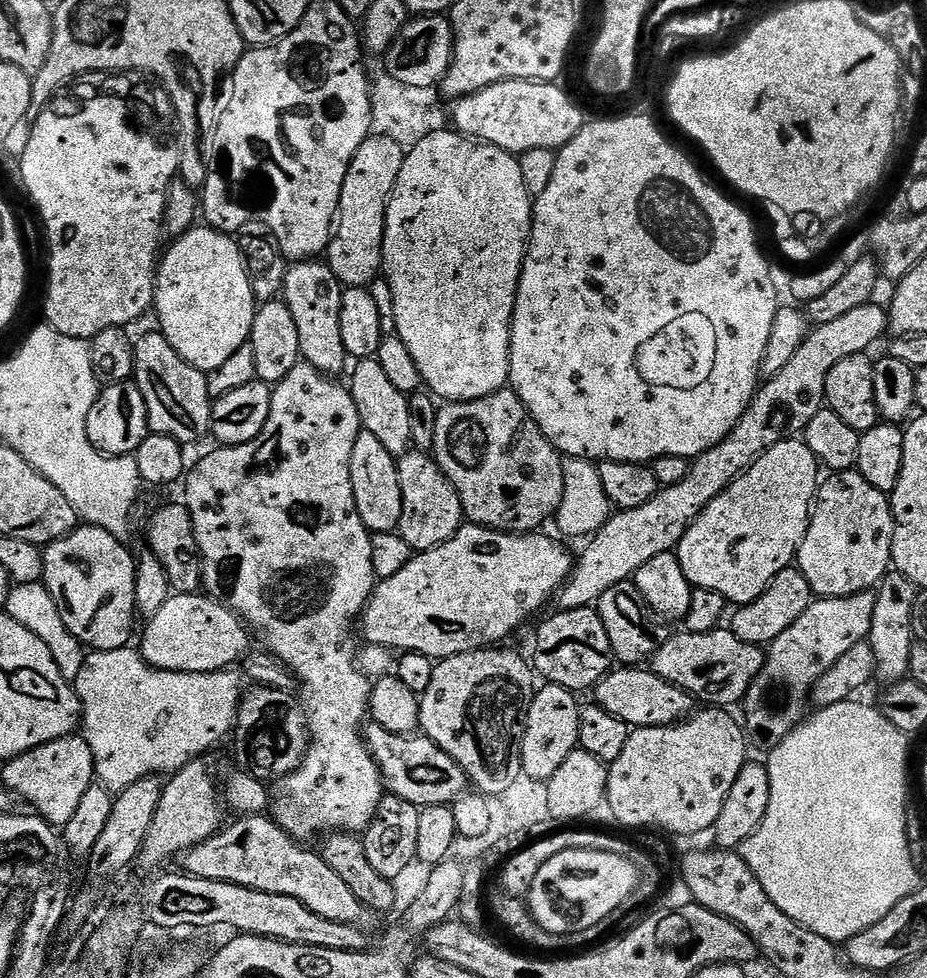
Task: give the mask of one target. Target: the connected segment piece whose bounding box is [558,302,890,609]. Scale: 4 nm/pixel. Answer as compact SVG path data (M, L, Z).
M876 302L854 306L854 310L850 310L850 314L842 314L842 318L836 319L835 322L815 325L802 342L802 346L798 346L794 358L790 358L790 362L786 362L786 366L782 366L782 370L778 370L776 376L765 379L759 385L750 406L742 414L742 418L734 428L714 447L703 452L701 456L695 457L689 463L688 473L686 478L682 478L682 482L669 488L661 488L654 494L654 498L650 498L644 506L617 511L591 536L585 543L588 545L585 546L584 553L575 557L572 573L560 587L559 607L561 609L586 608L595 605L601 594L610 590L610 586L631 581L639 568L646 566L646 562L650 562L650 558L658 558L658 554L673 551L680 543L680 539L684 537L684 531L695 522L698 514L702 514L705 506L718 494L726 491L767 448L803 433L810 418L814 418L814 414L818 414L821 408L825 407L826 374L830 374L830 369L836 363L842 362L842 358L853 356L859 352L867 353L868 347L883 334L884 330L886 332L889 326L887 311L883 307L879 308Z

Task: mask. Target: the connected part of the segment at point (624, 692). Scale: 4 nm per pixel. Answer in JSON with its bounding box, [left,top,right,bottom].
[594,666,694,729]

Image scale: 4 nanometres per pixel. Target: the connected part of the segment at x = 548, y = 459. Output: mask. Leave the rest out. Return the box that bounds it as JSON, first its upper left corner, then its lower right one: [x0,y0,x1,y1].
[434,386,564,534]

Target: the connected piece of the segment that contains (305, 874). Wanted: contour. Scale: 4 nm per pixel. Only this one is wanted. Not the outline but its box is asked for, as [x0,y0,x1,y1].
[182,814,381,934]

